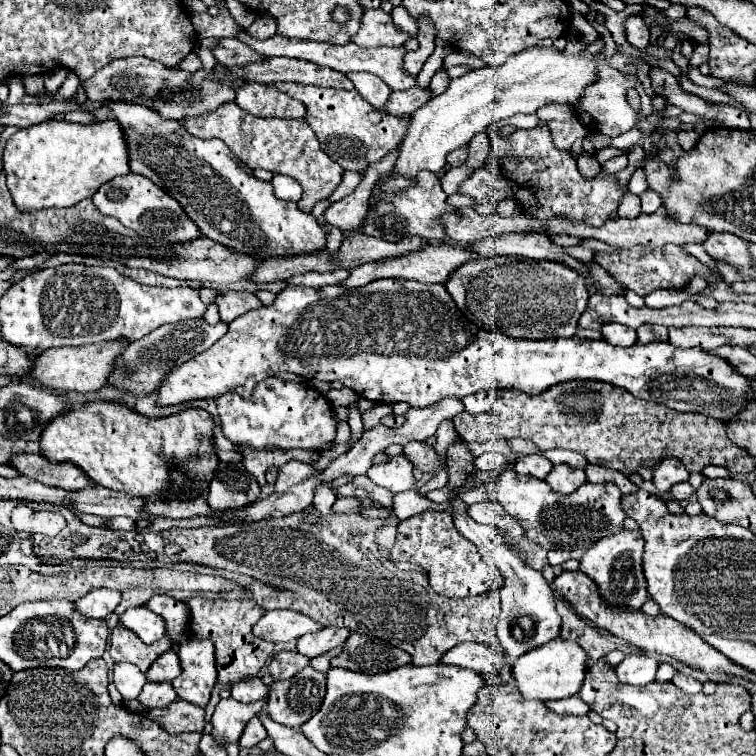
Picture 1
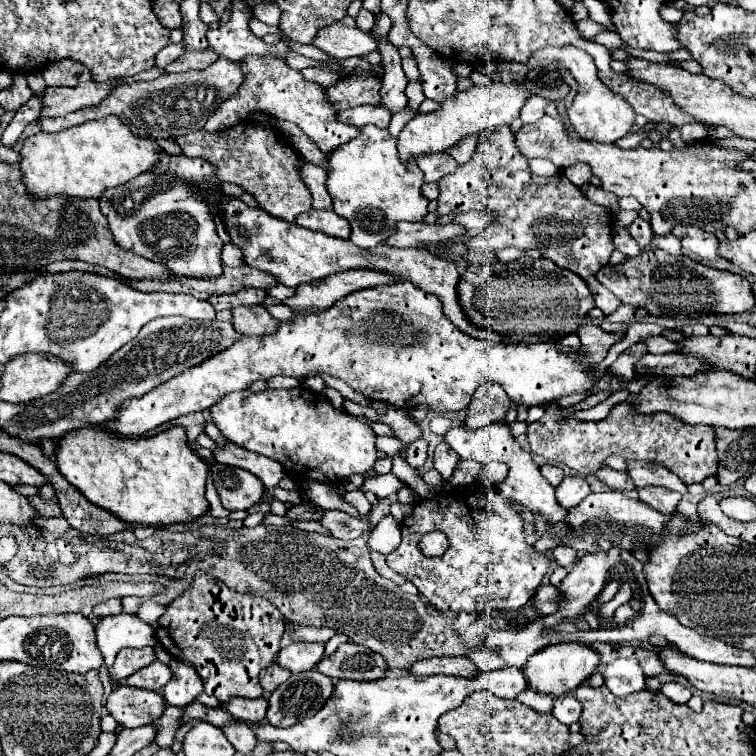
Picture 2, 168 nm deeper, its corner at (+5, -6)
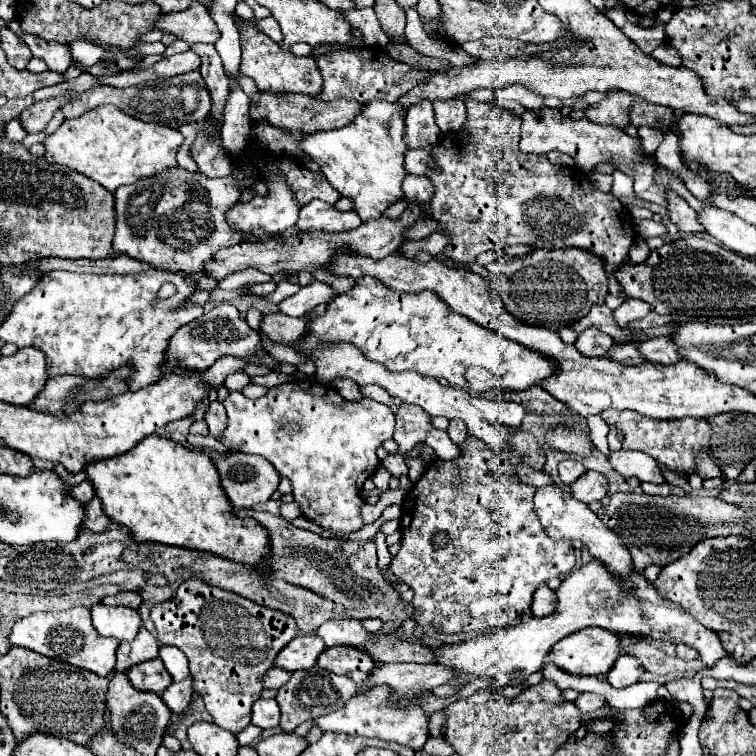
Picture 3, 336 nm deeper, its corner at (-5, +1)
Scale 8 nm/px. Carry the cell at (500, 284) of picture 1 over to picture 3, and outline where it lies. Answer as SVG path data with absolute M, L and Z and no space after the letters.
M533 249L521 257L503 257L491 263L487 269L497 277L497 283L491 287L501 295L501 301L509 313L527 325L549 327L551 331L573 325L579 317L587 315L593 305L605 303L607 297L603 259L595 257L595 253L583 253L583 249Z

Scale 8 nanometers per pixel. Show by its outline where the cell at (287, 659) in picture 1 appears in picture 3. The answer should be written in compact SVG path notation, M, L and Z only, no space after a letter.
M271 667L271 669L265 673L265 677L263 677L263 687L265 687L265 689L279 689L289 677L291 677L291 673L287 673L285 669Z

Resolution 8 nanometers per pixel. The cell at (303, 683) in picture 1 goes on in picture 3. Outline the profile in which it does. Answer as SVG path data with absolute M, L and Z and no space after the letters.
M317 665L311 667L311 669L295 671L291 675L291 679L283 687L279 687L277 697L275 697L275 701L281 707L281 723L279 723L279 727L289 733L307 719L315 719L315 717L333 713L335 709L341 709L355 695L355 689L357 689L355 681L351 681L347 677L341 677L341 675L327 673L327 671L319 669Z

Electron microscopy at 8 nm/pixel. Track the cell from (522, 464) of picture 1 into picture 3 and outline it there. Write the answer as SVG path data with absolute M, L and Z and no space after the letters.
M567 459L559 463L559 479L565 485L571 485L575 479L579 479L585 473L585 467L579 459Z

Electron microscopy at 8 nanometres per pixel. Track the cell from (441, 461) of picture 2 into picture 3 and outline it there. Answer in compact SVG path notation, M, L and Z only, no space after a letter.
M453 419L453 421L449 423L447 433L449 433L449 437L451 437L451 441L453 441L453 443L463 443L463 441L465 441L465 437L467 437L467 427L465 427L465 423L463 423L463 421Z

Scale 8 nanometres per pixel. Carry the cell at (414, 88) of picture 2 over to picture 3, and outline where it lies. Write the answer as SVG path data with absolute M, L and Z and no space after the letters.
M421 101L419 105L413 105L407 111L405 141L407 141L409 149L419 149L419 147L437 143L439 135L441 135L441 131L435 123L433 105L429 101Z

